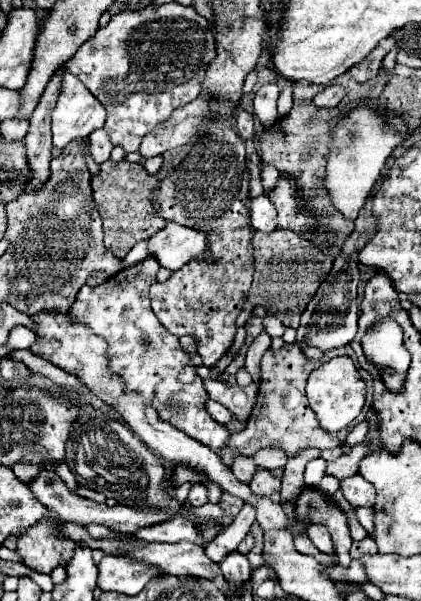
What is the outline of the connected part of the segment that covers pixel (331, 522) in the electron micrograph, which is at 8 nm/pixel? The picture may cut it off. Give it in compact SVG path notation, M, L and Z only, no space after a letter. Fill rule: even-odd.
M306 487L296 501L296 511L300 517L310 517L310 523L320 523L326 525L332 533L332 541L336 547L336 553L340 557L340 565L348 567L350 565L350 529L346 523L344 513L328 499L320 489L316 487Z

